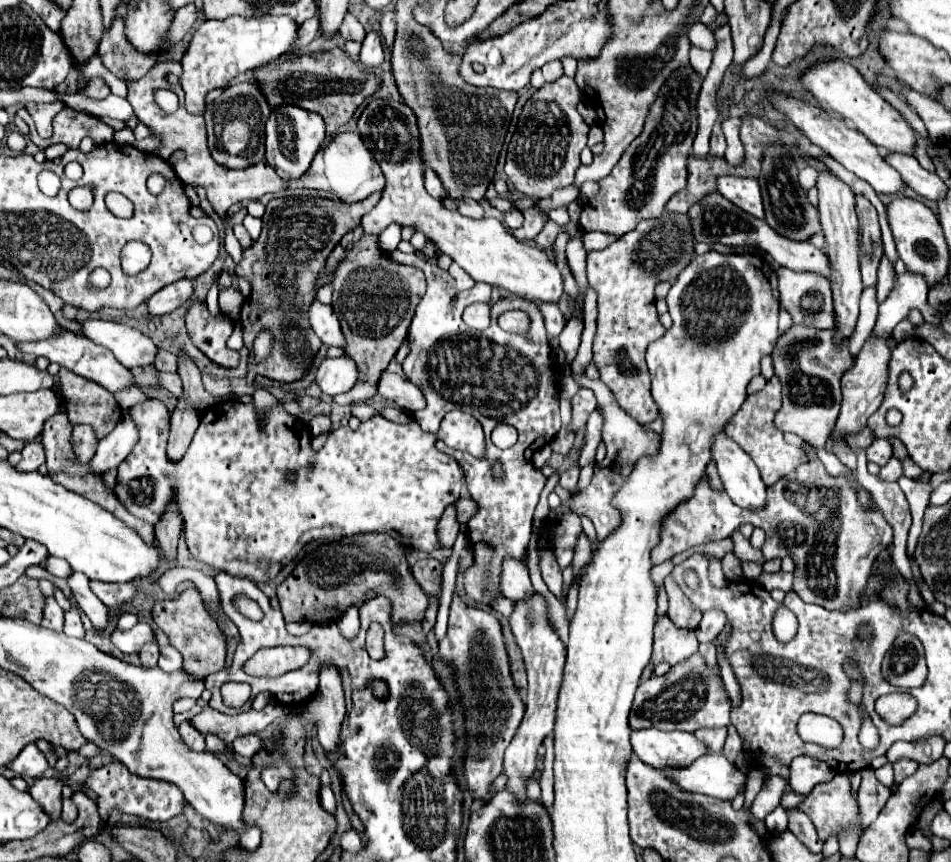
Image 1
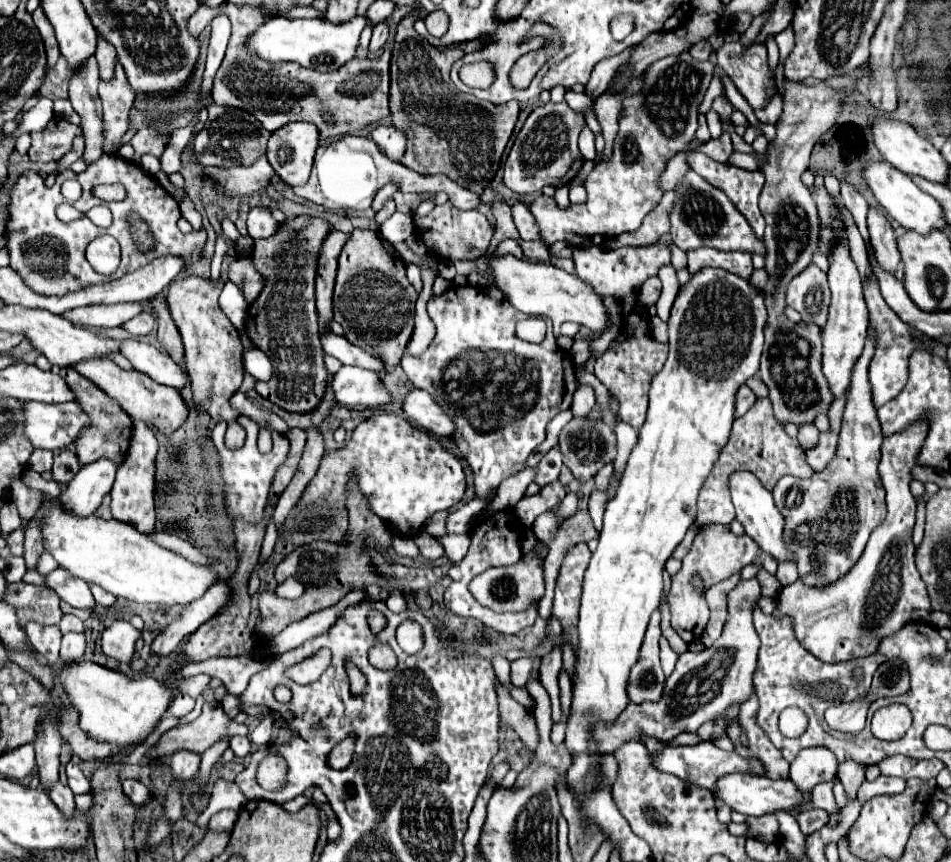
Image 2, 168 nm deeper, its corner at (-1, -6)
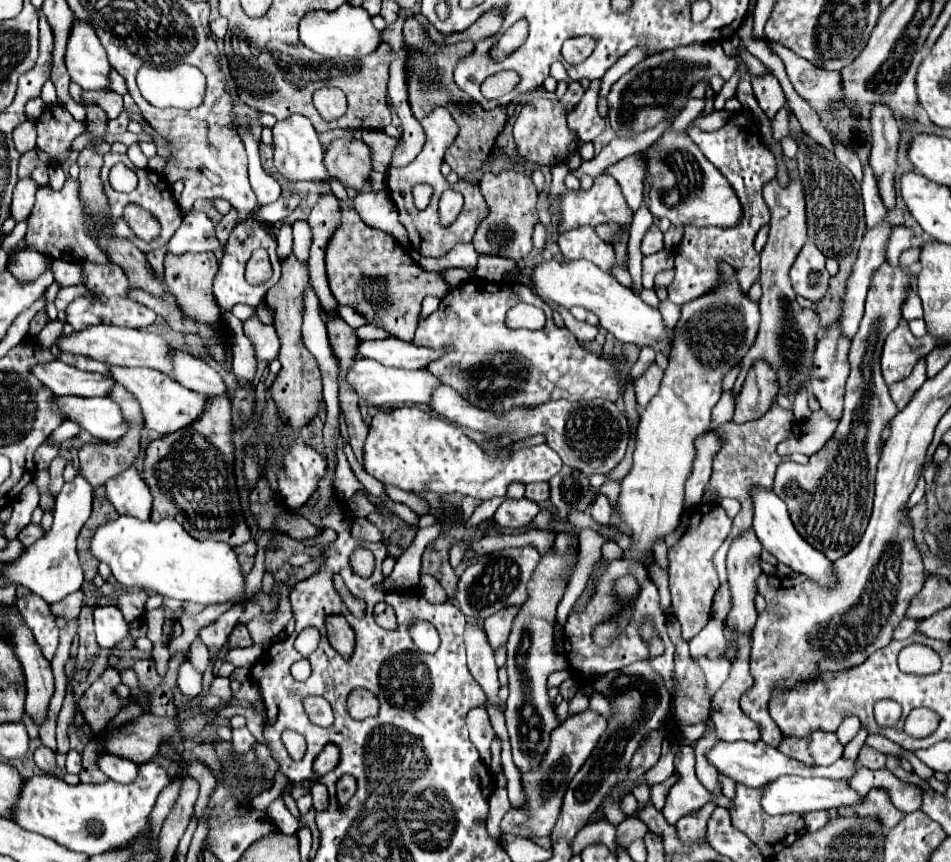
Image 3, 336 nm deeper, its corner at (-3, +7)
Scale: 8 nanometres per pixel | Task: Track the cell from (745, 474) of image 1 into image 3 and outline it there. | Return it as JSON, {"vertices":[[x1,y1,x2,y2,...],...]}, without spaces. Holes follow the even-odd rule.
{"vertices":[[754,488,752,490,754,496,754,530,756,536,760,538,764,550,768,550,770,554,776,556,778,562,790,566,794,572,808,576,812,582,820,584,820,586,836,586,836,574,834,574,834,562,828,560,820,550,812,548,792,526,792,520,788,516,788,510,784,506,784,502,772,492,772,490,764,490,764,488]]}

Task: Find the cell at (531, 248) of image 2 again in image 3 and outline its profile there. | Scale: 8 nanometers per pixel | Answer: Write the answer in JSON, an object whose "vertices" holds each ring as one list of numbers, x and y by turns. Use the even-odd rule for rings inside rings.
{"vertices":[[504,170,500,174,486,172,480,178,480,188,488,204,488,214,480,222,472,238,476,252,488,256,504,256,508,260,520,262,520,258,524,258,532,250,532,232,538,224,538,192,532,184,532,178,514,170]]}

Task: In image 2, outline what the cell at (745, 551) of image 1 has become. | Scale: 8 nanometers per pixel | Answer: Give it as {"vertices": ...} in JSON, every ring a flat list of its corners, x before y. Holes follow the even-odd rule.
{"vertices":[[756,563,756,567,758,567,758,581,760,581,760,587,762,587,762,595,768,595,768,597,776,597,778,595,778,591,780,591,780,581,774,577,774,575,770,575,766,569,764,569,764,565,762,563]]}

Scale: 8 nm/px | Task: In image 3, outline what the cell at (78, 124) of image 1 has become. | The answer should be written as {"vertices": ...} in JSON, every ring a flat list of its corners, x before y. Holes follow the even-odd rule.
{"vertices":[[48,106,36,120,38,148,50,158,64,162,70,154,76,136,86,132,86,122,74,120,74,116,62,106]]}

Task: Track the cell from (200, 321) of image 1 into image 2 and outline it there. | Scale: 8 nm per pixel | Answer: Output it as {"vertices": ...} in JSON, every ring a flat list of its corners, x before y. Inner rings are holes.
{"vertices":[[184,275,170,285,166,301,184,341,186,369,192,381,196,409,204,409,216,421,232,421,240,413,230,407,228,399,232,393,238,391,242,383,244,365,242,365,240,335,218,305,218,295,222,291,222,285,224,283,212,285,202,277]]}

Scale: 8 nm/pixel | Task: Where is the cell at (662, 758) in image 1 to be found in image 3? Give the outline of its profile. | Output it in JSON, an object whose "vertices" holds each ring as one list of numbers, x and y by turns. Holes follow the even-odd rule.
{"vertices":[[718,740,714,748,708,752,708,760,716,766,718,772,734,778,736,782,742,782,750,788,764,788,768,782,774,782,780,776,824,776,824,778,834,778,834,780,850,780,856,774,856,760,848,758,838,758,832,766,818,768,818,766,804,766,802,762,796,762,782,754,780,750,768,746,766,742,724,742]]}

